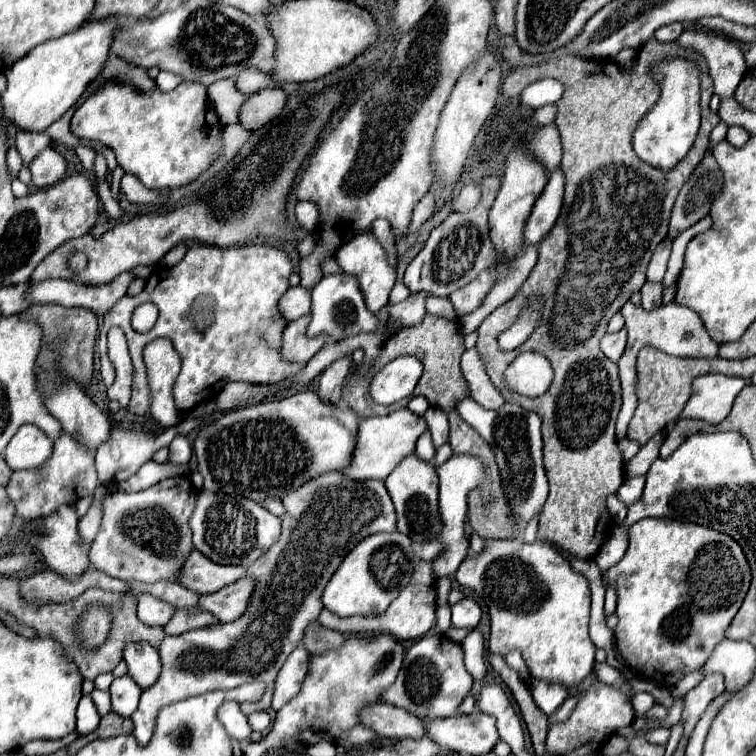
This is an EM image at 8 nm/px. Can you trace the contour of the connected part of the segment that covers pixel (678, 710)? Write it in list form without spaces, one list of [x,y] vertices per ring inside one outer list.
[[[675,699],[675,703],[669,707],[669,717],[665,721],[655,721],[655,727],[673,727],[675,723],[681,721],[681,713],[683,713],[683,699]]]

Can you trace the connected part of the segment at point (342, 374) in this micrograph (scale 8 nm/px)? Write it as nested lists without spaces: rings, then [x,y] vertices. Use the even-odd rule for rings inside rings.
[[[343,357],[343,359],[331,363],[323,371],[321,385],[317,389],[317,395],[321,397],[321,401],[331,403],[331,405],[339,405],[341,391],[343,391],[343,383],[345,383],[349,371],[351,371],[351,359],[349,357]]]

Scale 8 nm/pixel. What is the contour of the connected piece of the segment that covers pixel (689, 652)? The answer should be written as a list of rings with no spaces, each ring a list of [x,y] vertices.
[[[653,519],[631,525],[629,547],[623,559],[603,577],[617,587],[619,623],[615,627],[615,645],[619,655],[639,675],[651,677],[651,681],[663,687],[671,687],[683,673],[705,665],[715,645],[725,639],[727,627],[747,595],[751,571],[739,543],[731,537],[701,525]]]

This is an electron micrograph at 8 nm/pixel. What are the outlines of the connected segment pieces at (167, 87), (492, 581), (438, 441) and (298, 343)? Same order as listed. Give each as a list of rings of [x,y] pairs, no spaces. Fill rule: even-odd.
[[[159,73],[157,75],[157,79],[155,79],[155,83],[157,83],[157,87],[161,89],[161,91],[173,91],[181,81],[179,81],[179,77],[175,77],[173,73]]]
[[[487,539],[481,553],[469,555],[463,561],[463,565],[455,573],[455,579],[459,581],[459,585],[473,589],[489,607],[491,615],[491,633],[487,643],[489,653],[505,655],[511,649],[519,649],[531,671],[531,677],[557,681],[567,687],[577,687],[591,675],[596,651],[587,633],[591,591],[587,579],[575,573],[569,567],[569,561],[561,557],[561,553],[555,547],[537,541],[529,545],[521,539],[505,539],[505,541]]]
[[[429,407],[423,417],[425,417],[427,427],[429,427],[431,435],[433,435],[433,445],[435,445],[435,449],[439,449],[441,445],[445,445],[449,441],[449,421],[447,421],[447,415],[441,409]]]
[[[301,317],[299,321],[293,321],[285,327],[283,337],[281,337],[281,357],[291,363],[301,363],[305,365],[323,345],[325,337],[307,337],[307,317]]]

